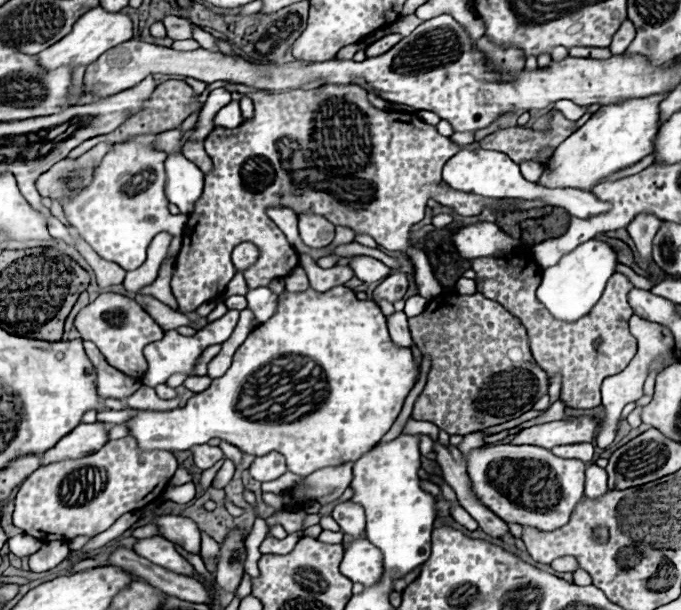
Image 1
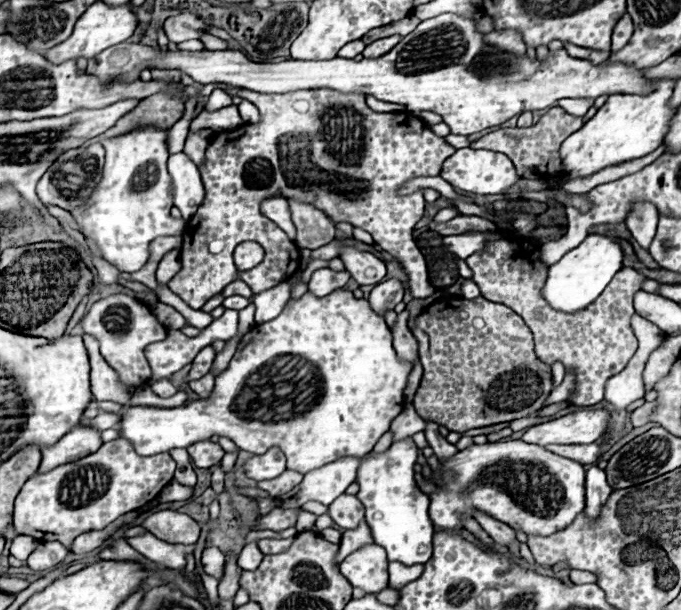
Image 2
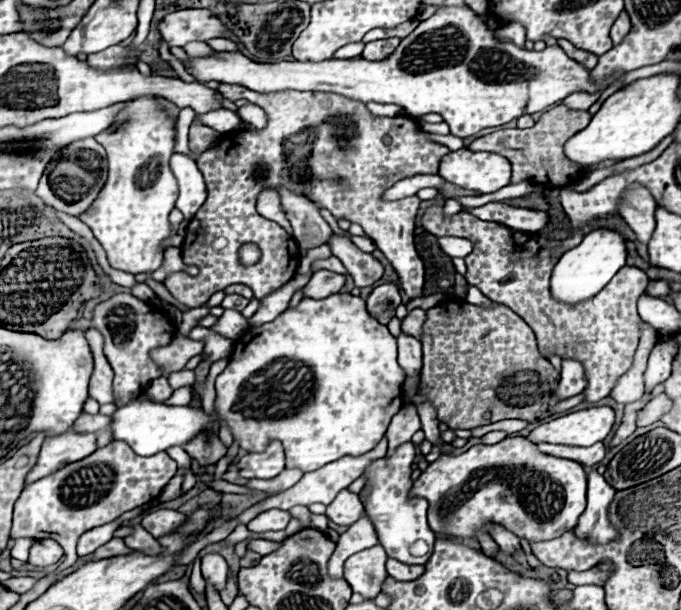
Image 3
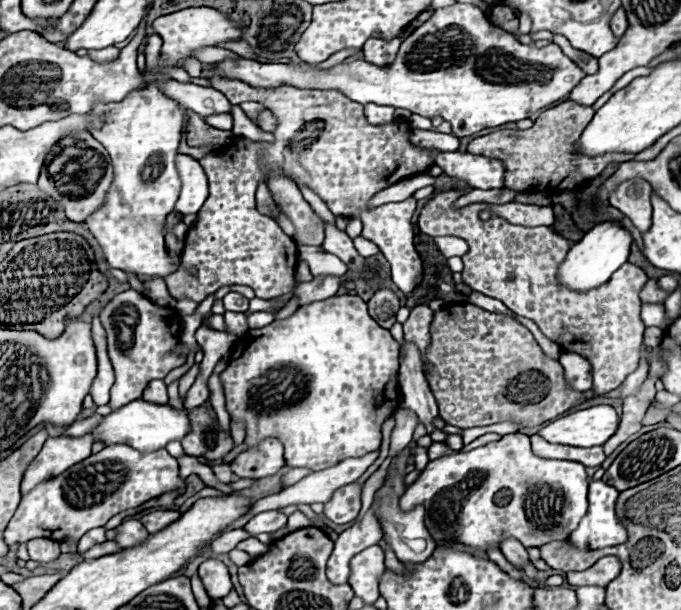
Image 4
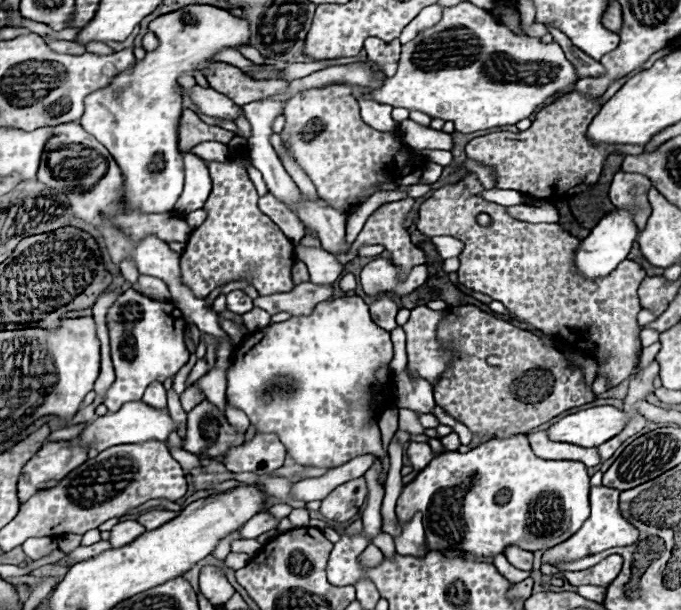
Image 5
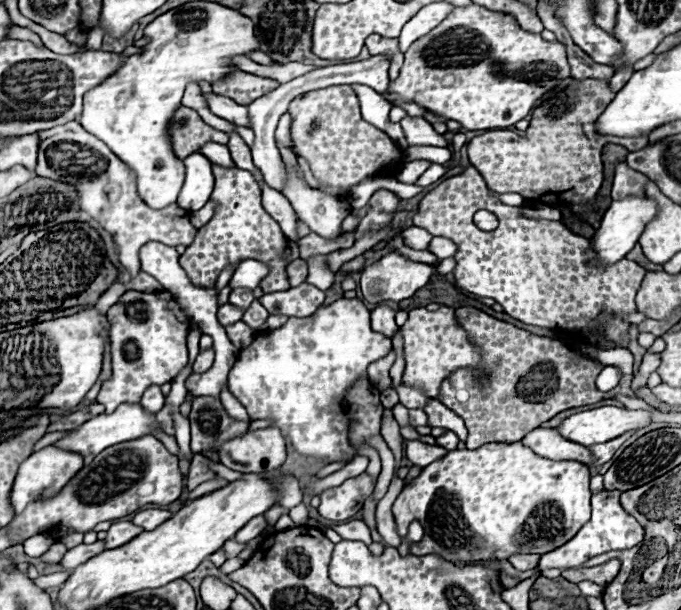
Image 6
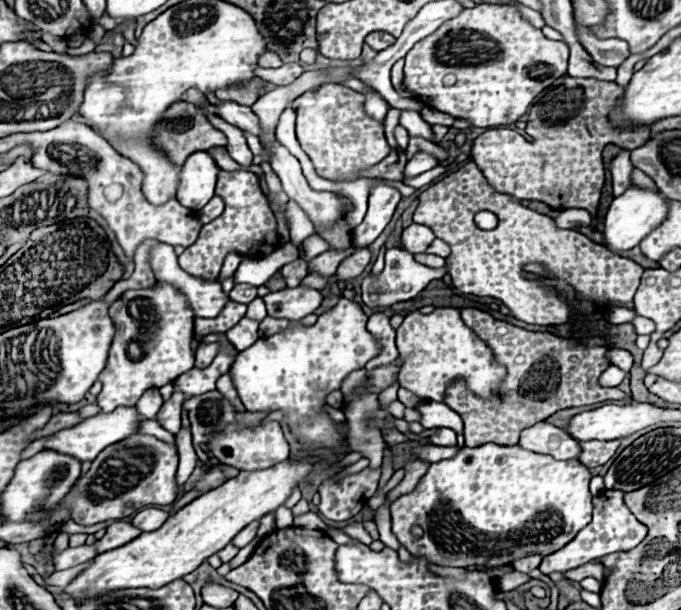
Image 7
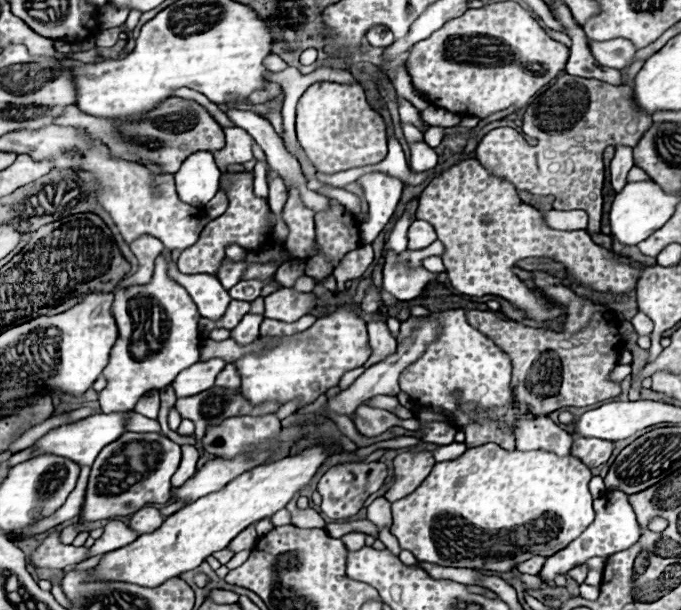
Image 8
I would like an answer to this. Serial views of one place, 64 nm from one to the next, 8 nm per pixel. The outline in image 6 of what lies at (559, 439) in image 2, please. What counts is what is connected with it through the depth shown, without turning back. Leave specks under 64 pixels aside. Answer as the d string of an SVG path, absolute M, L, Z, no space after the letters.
M600 406L568 416L556 430L562 438L578 442L582 446L602 444L620 434L644 428L650 424L650 414L646 410L626 410L618 406Z

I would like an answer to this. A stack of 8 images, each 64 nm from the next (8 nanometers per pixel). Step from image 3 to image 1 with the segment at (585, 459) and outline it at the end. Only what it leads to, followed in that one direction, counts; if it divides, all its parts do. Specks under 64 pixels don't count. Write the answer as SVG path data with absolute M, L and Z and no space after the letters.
M582 442L582 444L556 446L552 452L560 458L578 458L582 462L590 462L592 454L594 454L594 444L592 442L586 442L586 444Z

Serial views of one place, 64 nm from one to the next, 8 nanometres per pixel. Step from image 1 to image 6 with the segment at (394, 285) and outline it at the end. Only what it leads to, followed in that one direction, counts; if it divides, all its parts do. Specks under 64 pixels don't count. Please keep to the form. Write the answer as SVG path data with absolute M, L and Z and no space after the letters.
M378 304L372 310L372 328L376 332L382 332L388 338L392 338L396 334L396 330L398 330L398 326L394 322L394 314L396 314L394 306L390 306L390 304Z

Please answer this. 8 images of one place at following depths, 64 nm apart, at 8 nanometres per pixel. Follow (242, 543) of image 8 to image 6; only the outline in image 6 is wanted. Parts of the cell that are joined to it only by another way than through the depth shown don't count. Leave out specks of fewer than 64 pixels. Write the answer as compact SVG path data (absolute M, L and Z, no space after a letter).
M264 516L252 518L242 530L238 530L238 534L234 536L234 540L236 540L236 542L250 542L250 540L254 540L256 536L260 536L266 526L268 526L268 522L266 522Z

